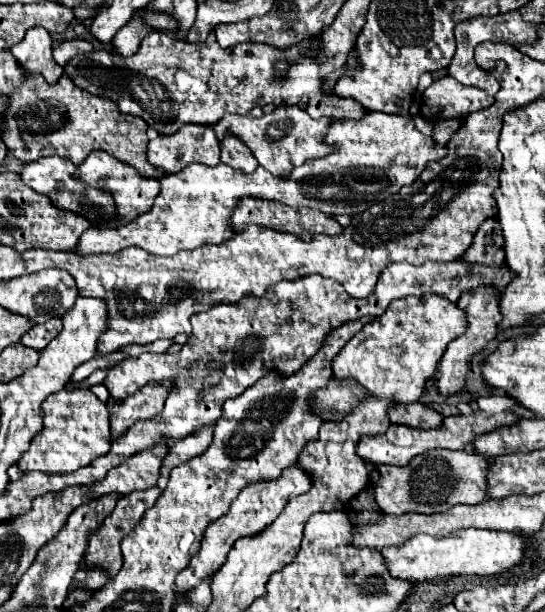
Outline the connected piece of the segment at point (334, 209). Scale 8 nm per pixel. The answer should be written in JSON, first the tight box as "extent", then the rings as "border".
{"extent":[77,112,448,256],"border":[[[367,112],[361,120],[335,120],[325,140],[335,144],[337,152],[319,160],[307,160],[303,166],[293,168],[289,176],[273,176],[261,166],[245,176],[225,164],[213,168],[205,164],[189,164],[189,168],[161,178],[161,192],[151,210],[119,228],[101,230],[91,226],[83,232],[77,252],[115,254],[123,248],[139,246],[151,254],[173,256],[201,244],[223,244],[233,238],[235,230],[231,214],[247,196],[287,206],[307,206],[329,216],[355,216],[365,212],[365,208],[371,208],[375,202],[397,194],[401,186],[413,184],[427,162],[440,160],[448,154],[447,146],[437,147],[429,136],[419,134],[411,118],[383,112]]]}

